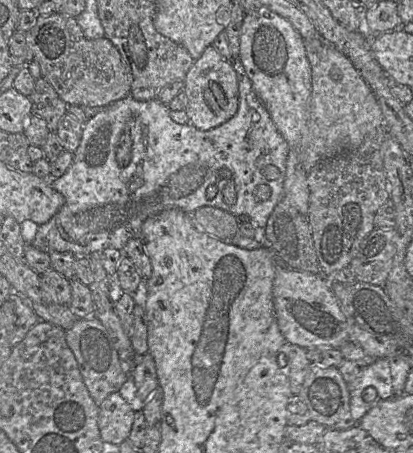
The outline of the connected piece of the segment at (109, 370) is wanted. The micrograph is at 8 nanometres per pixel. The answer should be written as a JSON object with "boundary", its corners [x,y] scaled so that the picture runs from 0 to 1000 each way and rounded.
{"boundary":[[[220,698],[191,704],[160,731],[160,755],[177,777],[201,841],[235,896],[245,896],[252,883],[276,865],[286,865],[293,852],[312,834],[312,823],[298,815],[293,792],[259,728],[242,706]]]}

